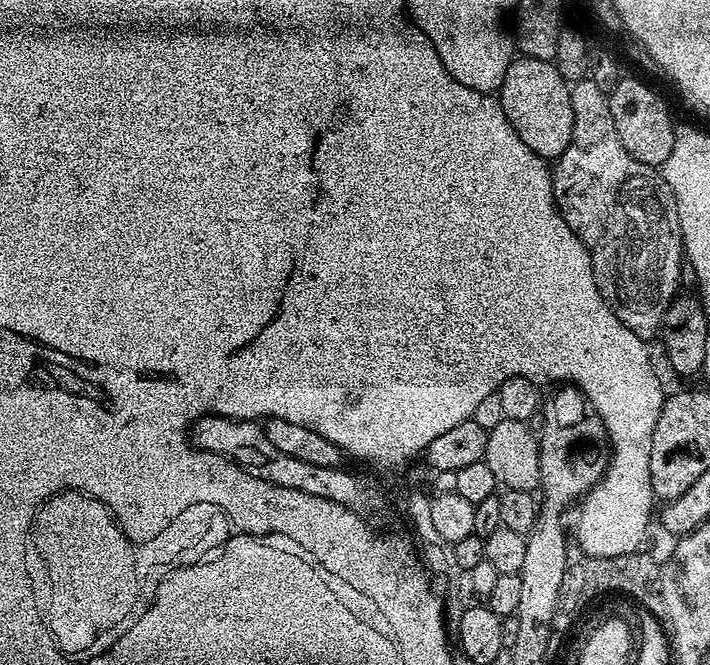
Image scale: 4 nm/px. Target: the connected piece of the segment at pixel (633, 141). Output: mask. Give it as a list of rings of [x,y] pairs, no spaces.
[[[622,78],[618,82],[618,86],[614,86],[614,90],[608,93],[608,105],[610,114],[614,114],[614,130],[618,130],[618,138],[622,138],[622,146],[626,146],[629,154],[643,164],[663,166],[666,158],[670,158],[670,150],[674,150],[674,138],[676,137],[672,116],[668,113],[663,98],[650,85],[643,84],[640,80]]]

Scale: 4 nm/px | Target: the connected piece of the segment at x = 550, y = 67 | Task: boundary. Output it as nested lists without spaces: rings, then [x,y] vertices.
[[[532,56],[513,59],[502,86],[498,89],[498,99],[510,126],[538,154],[549,162],[559,160],[570,146],[574,134],[574,106],[570,102],[572,93],[569,81],[558,74],[555,63],[551,60],[536,60]]]

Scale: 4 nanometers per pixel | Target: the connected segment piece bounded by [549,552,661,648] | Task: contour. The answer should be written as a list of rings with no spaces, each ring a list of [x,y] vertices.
[[[635,552],[630,555],[622,555],[614,559],[600,559],[597,556],[588,556],[579,553],[574,563],[567,563],[563,576],[563,584],[560,587],[559,600],[556,609],[552,613],[550,626],[550,644],[554,648],[561,646],[563,640],[572,628],[574,621],[582,608],[588,605],[594,598],[604,592],[614,592],[622,590],[630,597],[634,598],[643,609],[651,611],[656,608],[656,591],[660,589],[660,569],[661,565],[652,557]]]

